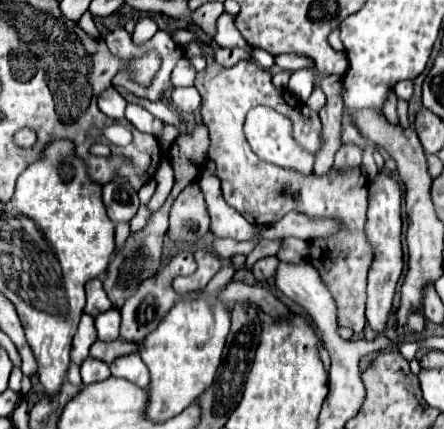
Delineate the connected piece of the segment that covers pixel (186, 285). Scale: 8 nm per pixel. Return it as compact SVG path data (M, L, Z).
M194 249L194 259L196 259L196 271L192 275L186 275L186 277L176 277L172 287L178 291L178 293L188 293L188 291L198 291L198 289L204 289L206 283L218 273L220 269L220 259L212 253L212 251L206 251L206 249Z

